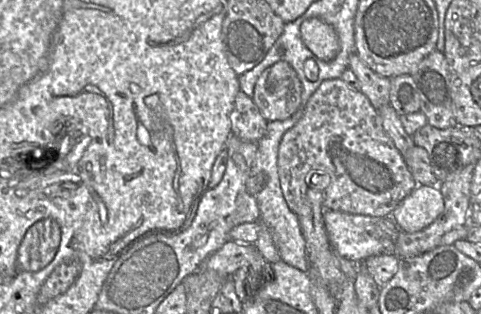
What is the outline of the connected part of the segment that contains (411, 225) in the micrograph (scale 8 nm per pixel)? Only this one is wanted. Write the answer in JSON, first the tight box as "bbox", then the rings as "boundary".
{"bbox":[391,185,444,233],"boundary":[[[418,185],[395,208],[391,218],[403,232],[414,233],[432,224],[444,210],[444,199],[438,186]]]}

